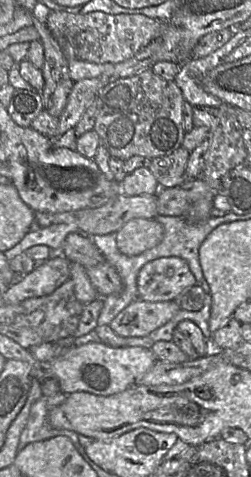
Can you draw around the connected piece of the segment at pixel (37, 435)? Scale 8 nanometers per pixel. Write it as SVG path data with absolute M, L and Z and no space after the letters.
M60 391L52 396L42 395L33 403L26 424L20 434L17 451L33 442L47 440L56 436L65 436L72 441L79 453L87 460L84 447L78 442L77 433L70 430L55 429L49 423L48 415L51 409L61 404L65 398L66 394Z

